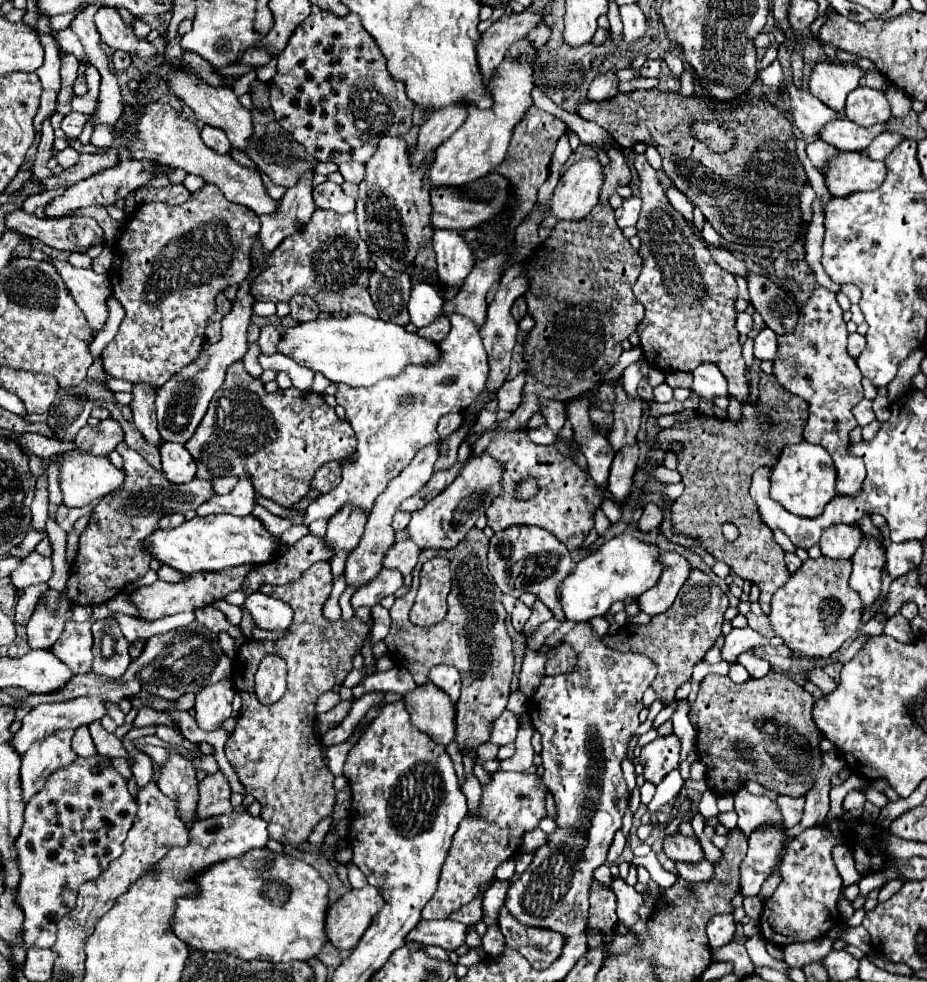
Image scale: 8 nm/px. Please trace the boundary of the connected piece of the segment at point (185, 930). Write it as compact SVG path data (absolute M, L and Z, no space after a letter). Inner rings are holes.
M268 848L250 850L250 854L244 854L242 858L228 858L226 862L202 870L194 882L198 892L176 900L176 912L170 922L172 932L194 950L226 952L242 960L292 962L316 956L326 942L324 918L328 906L328 884L304 860L274 854Z

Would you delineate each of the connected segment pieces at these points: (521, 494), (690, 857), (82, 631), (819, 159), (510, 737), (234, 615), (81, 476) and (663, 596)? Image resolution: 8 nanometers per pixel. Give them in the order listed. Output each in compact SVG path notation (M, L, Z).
M528 478L528 480L524 480L520 486L518 486L518 498L530 498L530 496L534 496L534 494L538 494L538 486L536 486L536 480L534 478Z
M672 834L664 838L664 854L674 862L700 862L704 860L700 842L696 836L684 836L684 834Z
M68 620L66 628L62 632L62 636L58 638L58 642L52 646L52 652L56 658L60 658L66 666L70 666L70 670L74 674L84 674L92 670L92 632L90 632L90 622L74 622Z
M812 140L812 142L808 142L808 146L806 146L806 154L808 154L808 158L812 160L812 164L822 172L822 166L826 164L826 160L832 158L832 156L836 156L838 150L836 150L834 146L822 142L822 140Z
M504 710L504 714L494 722L494 730L492 730L490 742L504 746L504 744L516 740L516 732L518 732L516 716L510 710Z
M214 602L214 606L218 606L224 614L226 614L226 618L230 620L230 624L234 624L234 626L238 626L240 624L240 620L242 620L242 608L238 608L238 606L232 606L232 604L228 604L228 602Z
M74 450L74 452L64 452L64 454L54 454L48 462L60 468L58 480L60 480L60 490L62 490L62 504L68 508L88 506L94 500L104 498L106 494L118 490L124 482L124 470L114 468L106 456L94 456L94 454Z
M674 552L662 554L662 566L666 570L662 570L662 578L658 578L656 586L646 590L646 594L642 594L642 598L636 598L640 612L644 612L648 616L658 616L658 614L666 612L674 604L678 590L682 588L688 574L692 572L686 558L682 558Z

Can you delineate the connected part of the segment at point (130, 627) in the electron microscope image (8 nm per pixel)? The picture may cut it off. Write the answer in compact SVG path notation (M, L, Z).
M182 612L182 614L166 616L166 618L154 620L154 622L146 622L142 618L132 618L132 616L124 616L124 614L116 614L116 620L118 620L120 630L126 636L126 640L134 642L136 638L152 638L154 634L168 632L172 628L184 628L186 624L194 622L194 614L192 612Z

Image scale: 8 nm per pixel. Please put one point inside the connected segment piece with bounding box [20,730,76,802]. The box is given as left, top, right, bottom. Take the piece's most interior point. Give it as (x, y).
(53, 752)

